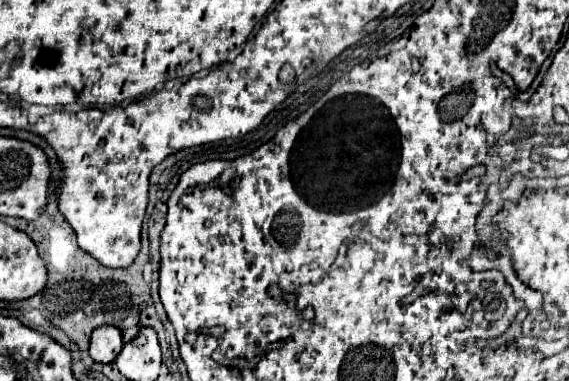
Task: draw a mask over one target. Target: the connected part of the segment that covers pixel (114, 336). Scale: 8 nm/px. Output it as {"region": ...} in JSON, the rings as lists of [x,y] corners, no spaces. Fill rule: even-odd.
{"region":[[[100,326],[90,338],[90,358],[94,362],[110,364],[122,350],[122,334],[116,326]]]}

